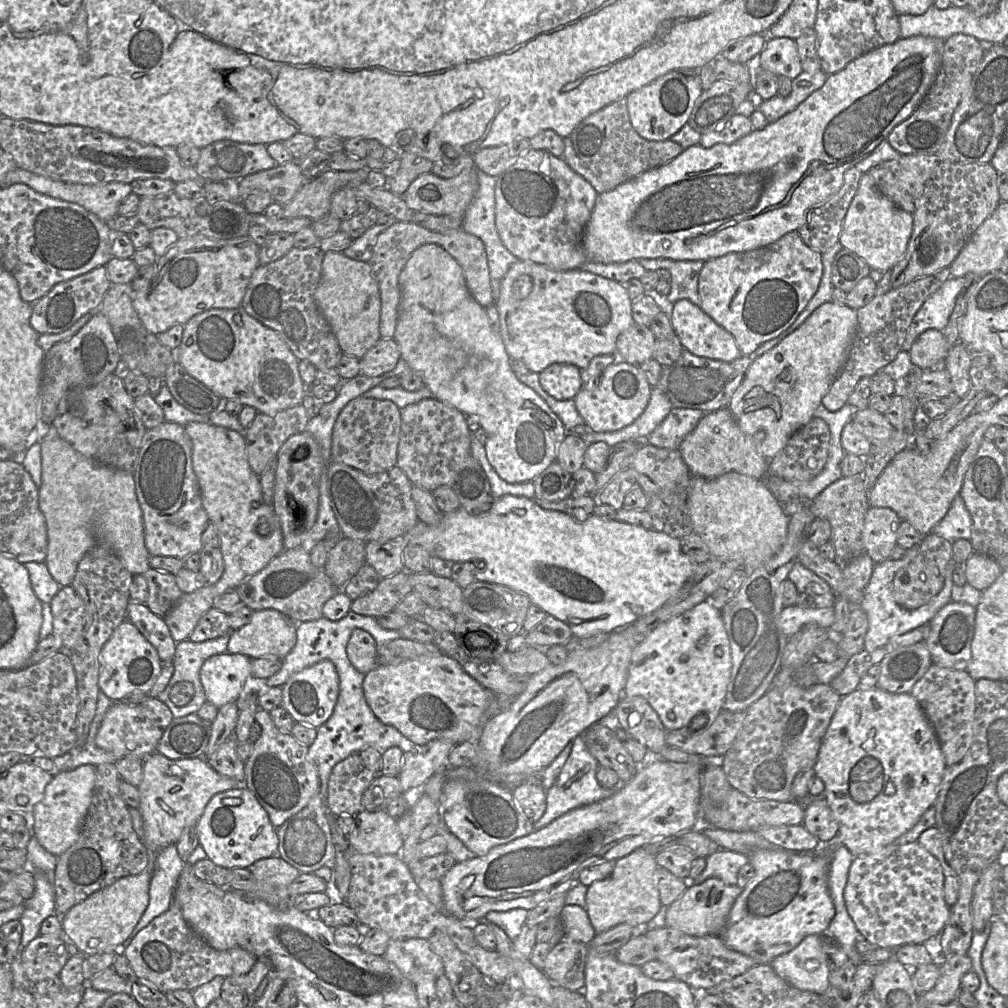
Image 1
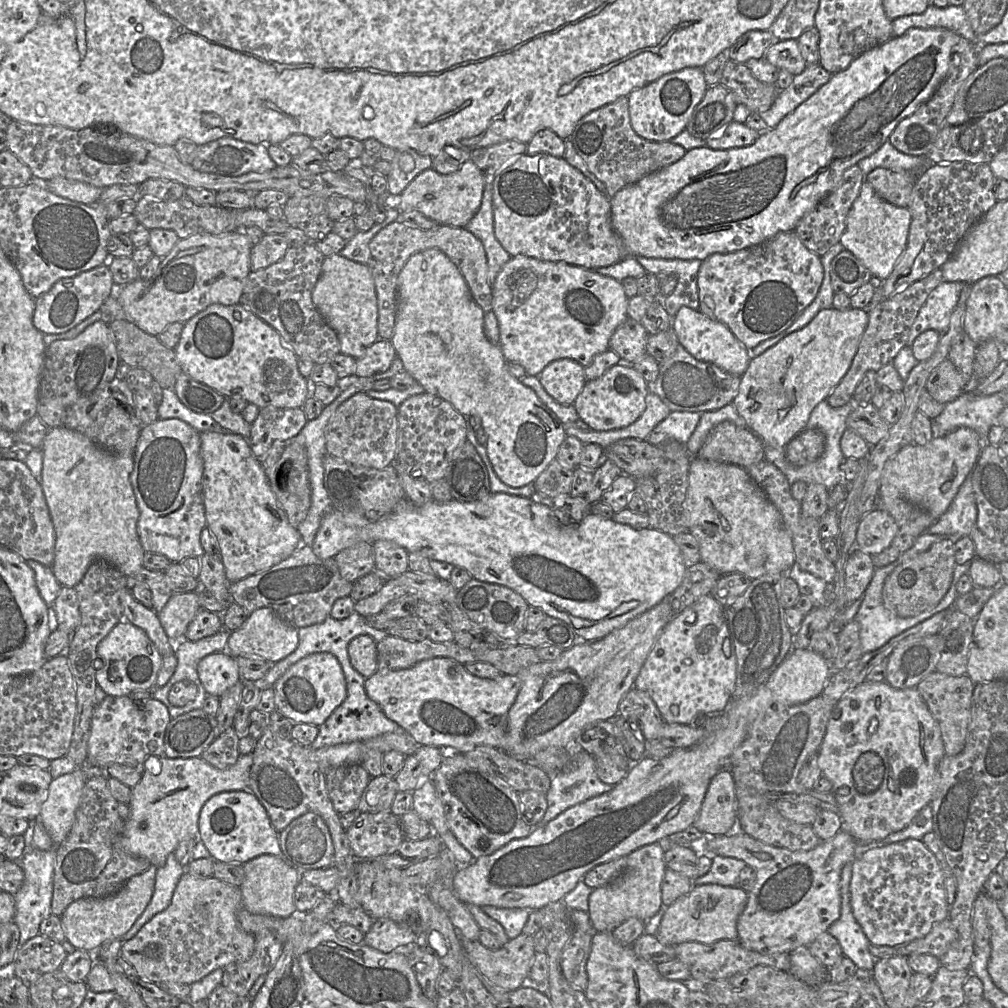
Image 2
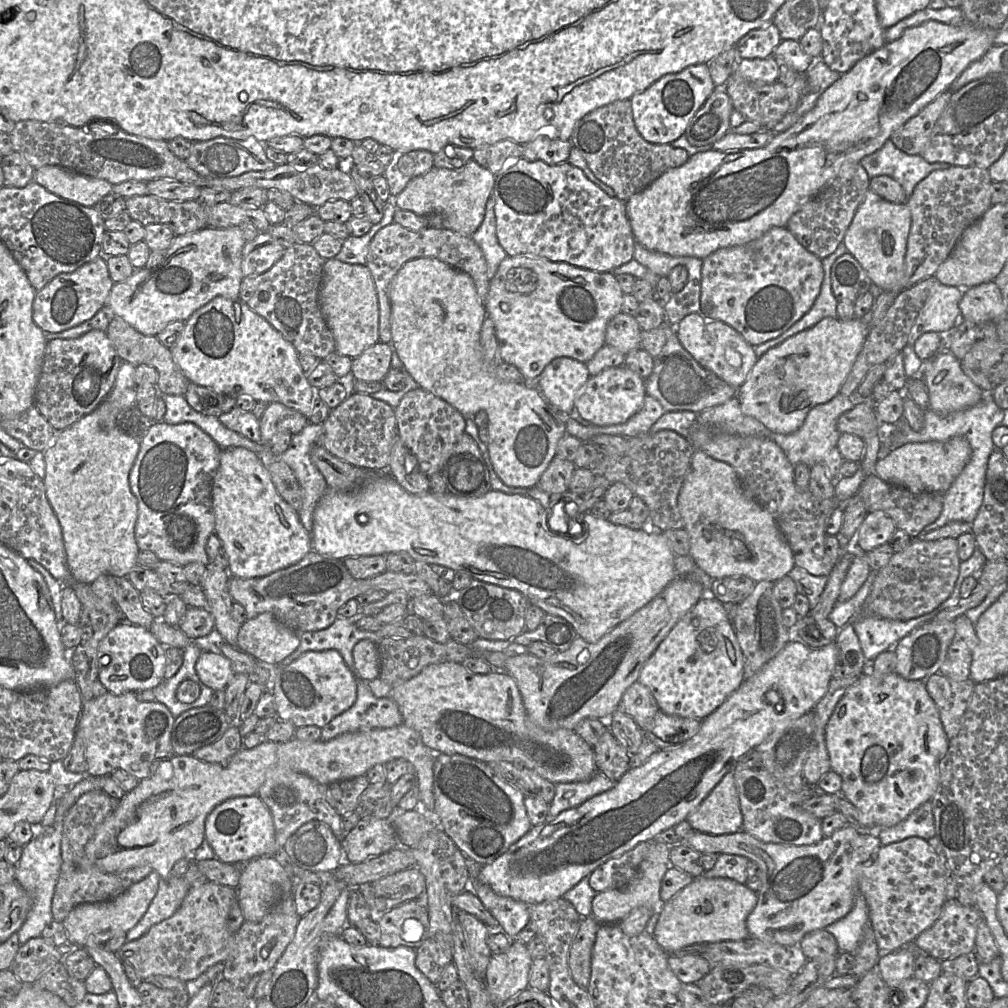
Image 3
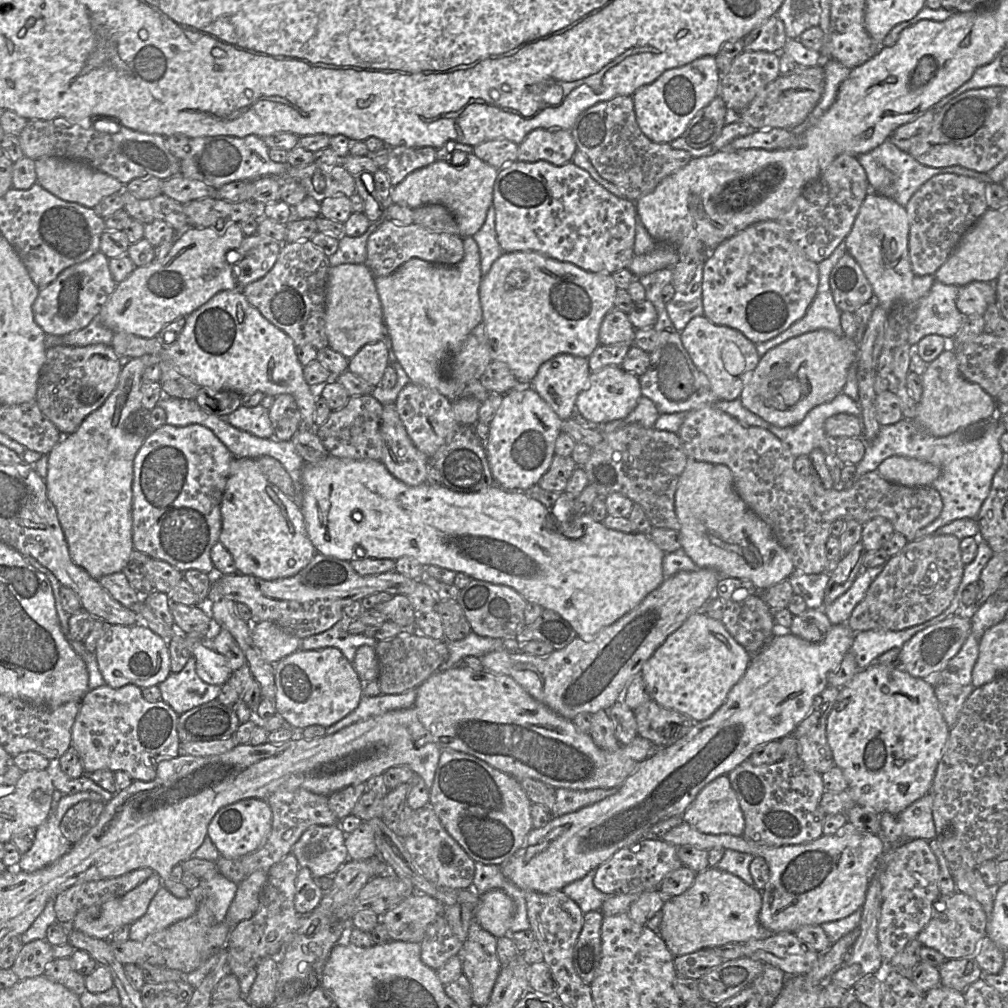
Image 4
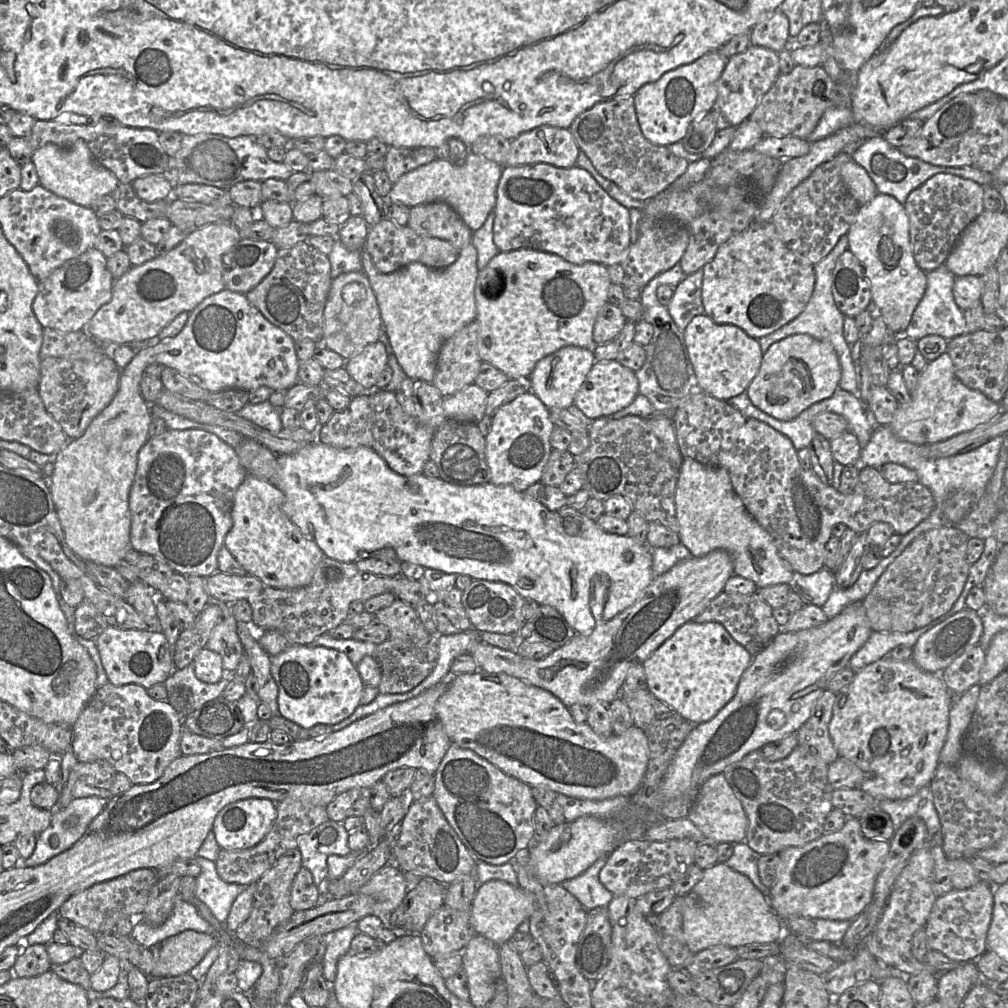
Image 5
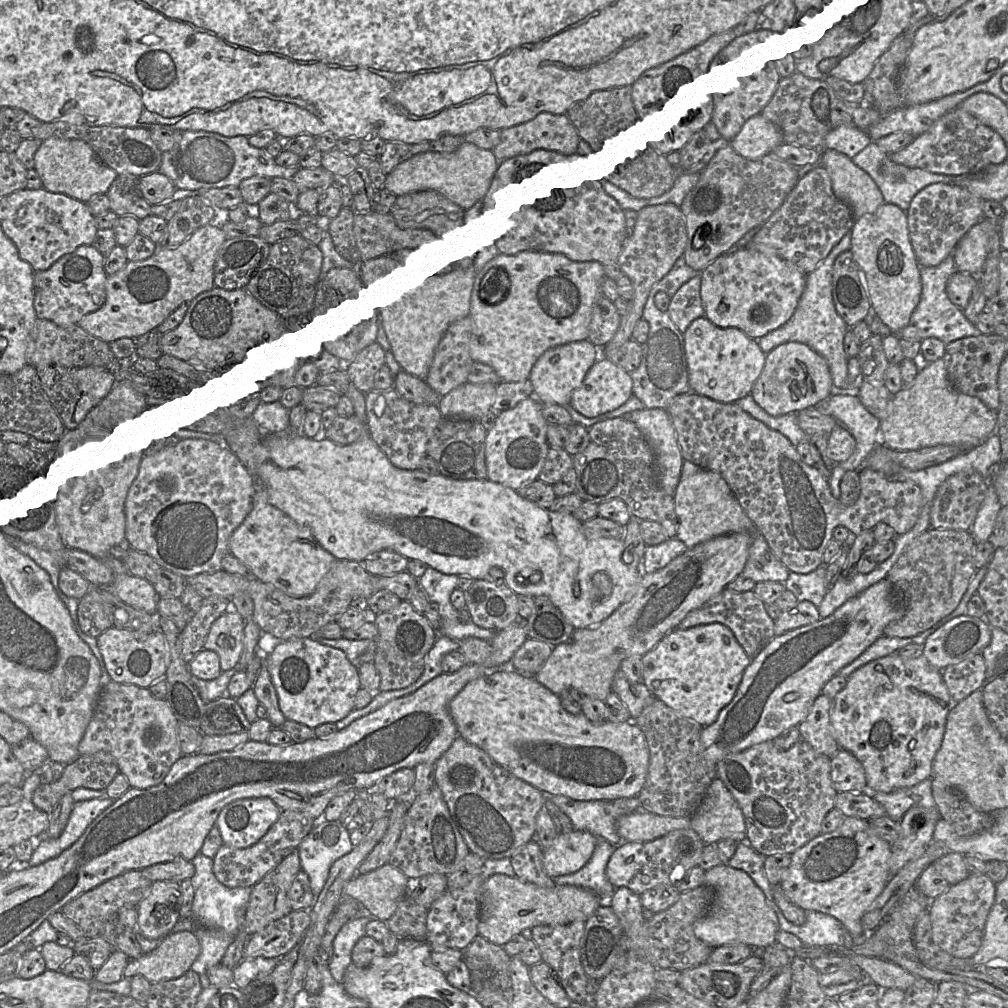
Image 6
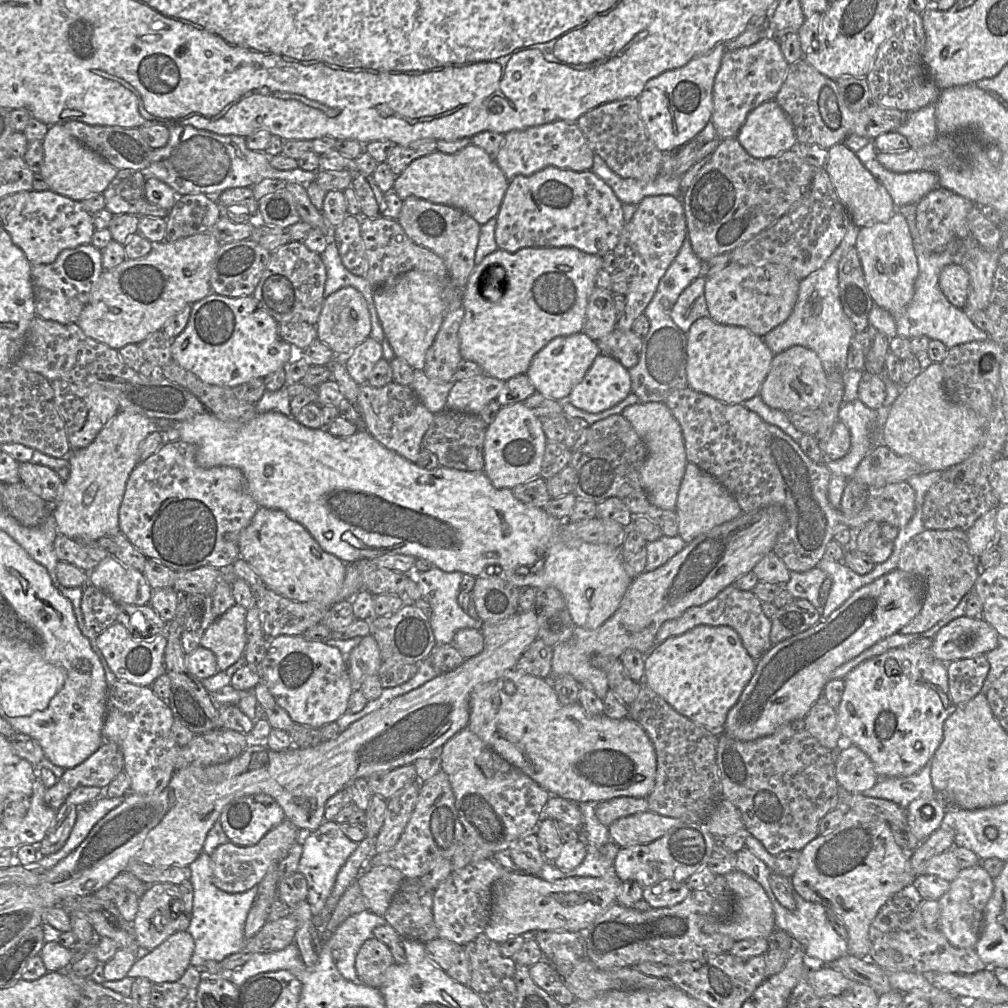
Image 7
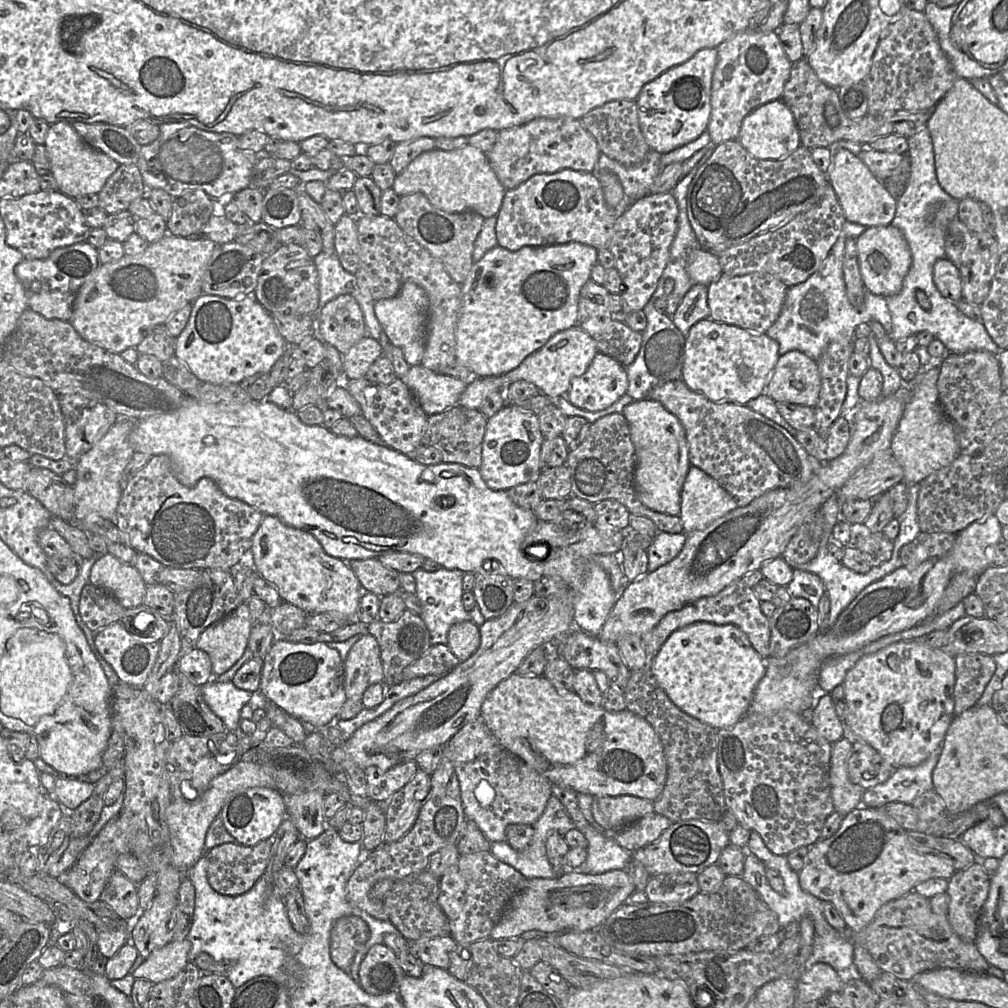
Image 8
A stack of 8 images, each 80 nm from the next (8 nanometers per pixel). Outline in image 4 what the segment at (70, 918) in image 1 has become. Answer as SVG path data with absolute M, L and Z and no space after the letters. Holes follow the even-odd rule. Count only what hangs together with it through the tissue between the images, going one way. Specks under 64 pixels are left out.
M154 873L125 895L102 904L98 918L94 919L86 911L80 910L70 927L88 936L109 940L119 927L132 925L147 912L161 885L160 876Z

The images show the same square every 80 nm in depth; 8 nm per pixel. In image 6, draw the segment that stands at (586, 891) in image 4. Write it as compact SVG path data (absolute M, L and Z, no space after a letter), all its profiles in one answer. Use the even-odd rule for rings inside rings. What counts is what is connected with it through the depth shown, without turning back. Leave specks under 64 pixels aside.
M598 839L590 860L571 877L553 879L557 885L571 885L591 890L597 894L601 903L607 902L615 893L615 887L607 879L605 870L615 850L605 839Z

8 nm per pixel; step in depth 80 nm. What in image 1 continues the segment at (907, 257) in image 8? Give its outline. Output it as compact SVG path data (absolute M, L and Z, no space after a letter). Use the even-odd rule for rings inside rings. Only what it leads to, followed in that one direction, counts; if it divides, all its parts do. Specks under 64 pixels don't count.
M869 173L861 175L858 189L843 220L838 243L862 258L871 269L888 272L904 254L913 230L911 213L897 207L878 191Z

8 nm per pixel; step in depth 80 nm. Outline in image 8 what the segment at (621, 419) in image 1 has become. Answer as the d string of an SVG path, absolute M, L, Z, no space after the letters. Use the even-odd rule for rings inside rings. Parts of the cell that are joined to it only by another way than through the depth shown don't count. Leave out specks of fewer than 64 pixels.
M597 353L586 372L572 381L566 398L580 409L599 412L617 402L627 389L626 367L610 356Z

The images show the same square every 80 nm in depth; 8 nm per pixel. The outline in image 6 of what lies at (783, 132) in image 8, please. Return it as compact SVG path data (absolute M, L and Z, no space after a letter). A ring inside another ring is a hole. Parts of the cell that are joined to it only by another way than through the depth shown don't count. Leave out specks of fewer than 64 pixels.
M757 114L745 121L730 144L741 155L759 159L771 154L782 142L780 130L761 114Z

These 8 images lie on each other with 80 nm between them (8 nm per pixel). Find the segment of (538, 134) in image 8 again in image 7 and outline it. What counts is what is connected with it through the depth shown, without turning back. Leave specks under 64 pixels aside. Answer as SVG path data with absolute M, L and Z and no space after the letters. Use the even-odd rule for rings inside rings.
M555 121L504 135L504 142L495 154L495 161L511 180L515 176L529 176L546 167L574 172L591 170L594 151L576 122Z

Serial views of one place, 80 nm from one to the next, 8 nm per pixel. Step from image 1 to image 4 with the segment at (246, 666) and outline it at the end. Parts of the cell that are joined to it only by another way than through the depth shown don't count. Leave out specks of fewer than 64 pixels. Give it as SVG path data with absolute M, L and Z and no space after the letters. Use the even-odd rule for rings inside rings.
M202 645L193 648L196 659L196 673L202 681L210 685L223 686L232 674L226 658L213 649Z

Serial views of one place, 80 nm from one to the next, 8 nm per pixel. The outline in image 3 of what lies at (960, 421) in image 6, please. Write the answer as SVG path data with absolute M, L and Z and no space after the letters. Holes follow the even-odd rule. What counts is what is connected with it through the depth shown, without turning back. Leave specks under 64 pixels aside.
M939 351L931 360L923 361L928 361L921 366L921 372L928 389L931 410L949 414L972 407L982 400L985 392L965 374L961 360L950 351Z

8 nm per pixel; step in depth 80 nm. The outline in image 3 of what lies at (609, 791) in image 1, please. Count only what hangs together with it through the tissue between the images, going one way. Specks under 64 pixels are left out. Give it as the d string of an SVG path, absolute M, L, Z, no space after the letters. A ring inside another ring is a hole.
M599 772L584 781L555 784L555 795L549 804L547 820L551 820L562 811L577 807L588 799L610 790L614 785L614 781Z

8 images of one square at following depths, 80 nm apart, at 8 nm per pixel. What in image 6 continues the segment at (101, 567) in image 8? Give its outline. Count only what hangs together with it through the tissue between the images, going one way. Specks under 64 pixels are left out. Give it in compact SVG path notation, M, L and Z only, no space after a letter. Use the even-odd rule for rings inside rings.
M128 572L115 574L108 589L127 605L157 615L158 595L149 581Z

